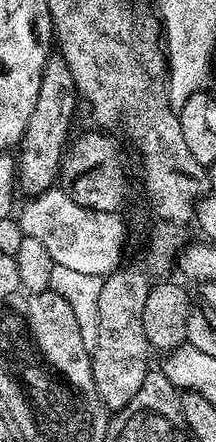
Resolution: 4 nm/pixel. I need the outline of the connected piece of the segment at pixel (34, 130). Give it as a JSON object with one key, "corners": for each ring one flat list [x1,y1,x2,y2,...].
{"corners":[[58,54,48,55,45,62,45,70,41,78,41,90,37,90,37,103,33,105,33,114,29,114,29,126,25,126,25,134,19,139,17,145,17,182,27,194,38,194,47,192,58,180,59,167,63,164,63,151,67,152,69,140,67,135,71,132,71,123,75,120,75,100,77,104,77,93,73,74,69,74,69,66,65,66,65,58]]}

